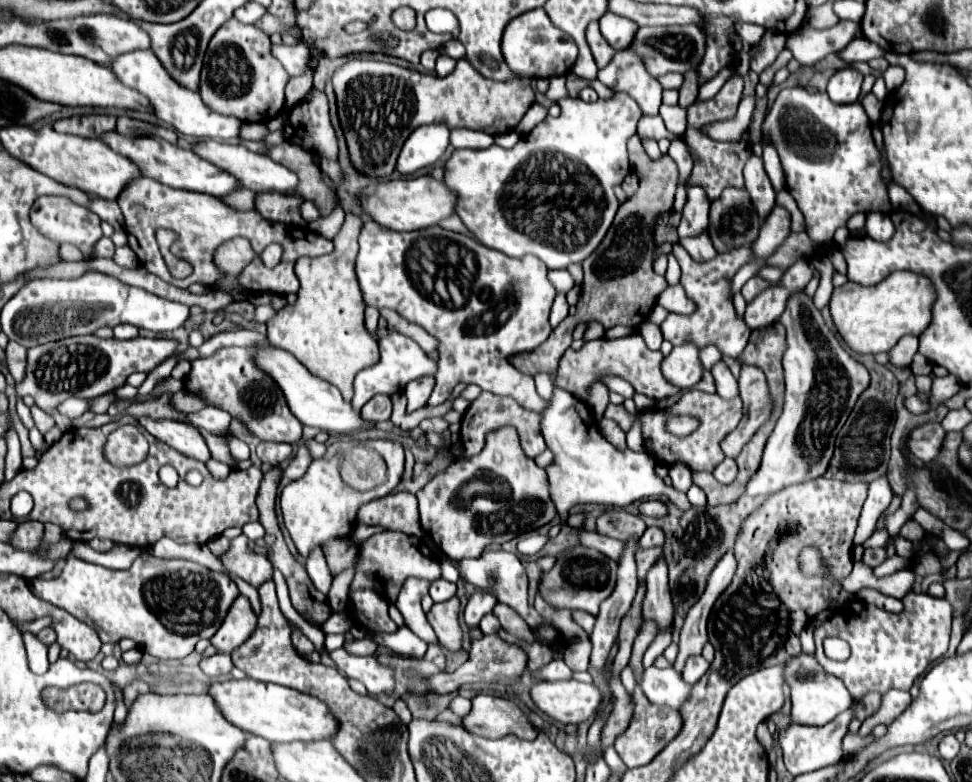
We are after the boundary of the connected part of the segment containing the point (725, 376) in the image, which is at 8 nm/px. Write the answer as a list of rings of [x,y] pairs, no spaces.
[[[724,362],[714,364],[714,368],[710,370],[714,380],[716,380],[716,394],[722,396],[724,400],[734,400],[740,392],[738,392],[738,382],[736,378],[730,374],[728,366],[724,366]]]

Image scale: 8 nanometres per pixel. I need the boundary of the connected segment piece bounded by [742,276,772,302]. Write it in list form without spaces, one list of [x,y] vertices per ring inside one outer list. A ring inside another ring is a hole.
[[[754,276],[754,278],[750,278],[750,280],[744,284],[742,296],[744,296],[746,302],[752,302],[760,292],[764,292],[764,290],[770,288],[770,286],[772,286],[772,282],[768,282],[768,280],[760,278],[760,276]]]

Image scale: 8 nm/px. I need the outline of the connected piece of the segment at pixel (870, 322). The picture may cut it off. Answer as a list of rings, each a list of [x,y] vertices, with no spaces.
[[[892,272],[876,286],[858,286],[846,282],[834,288],[830,298],[830,314],[838,334],[844,342],[860,354],[888,352],[896,342],[906,336],[920,336],[932,322],[932,308],[936,300],[936,288],[928,276],[916,272]]]

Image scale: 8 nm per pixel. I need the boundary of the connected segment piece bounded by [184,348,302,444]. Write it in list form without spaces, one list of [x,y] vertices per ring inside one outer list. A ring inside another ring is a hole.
[[[220,348],[208,358],[194,360],[192,370],[184,380],[184,388],[188,394],[200,398],[208,406],[226,410],[244,424],[248,434],[260,440],[286,444],[296,444],[302,440],[300,420],[290,412],[278,384],[256,366],[254,348]]]

